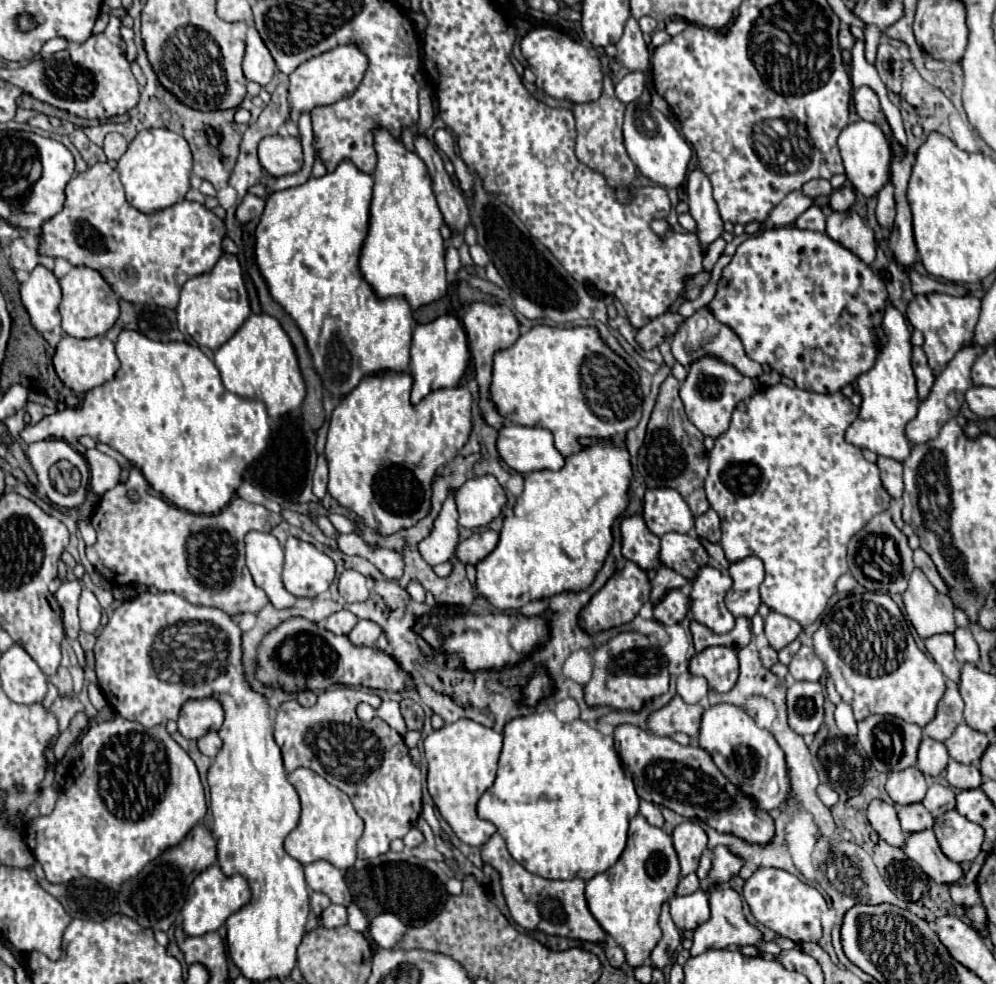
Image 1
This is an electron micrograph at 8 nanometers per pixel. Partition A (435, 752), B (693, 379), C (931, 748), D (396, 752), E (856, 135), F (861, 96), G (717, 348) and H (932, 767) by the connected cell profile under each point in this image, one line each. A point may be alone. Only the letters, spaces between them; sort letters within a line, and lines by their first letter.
A
B
C H
D
E
F
G

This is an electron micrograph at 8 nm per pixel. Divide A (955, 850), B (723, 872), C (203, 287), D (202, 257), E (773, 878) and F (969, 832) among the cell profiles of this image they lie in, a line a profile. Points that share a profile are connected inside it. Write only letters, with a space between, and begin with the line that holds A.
A F
B
C
D
E

